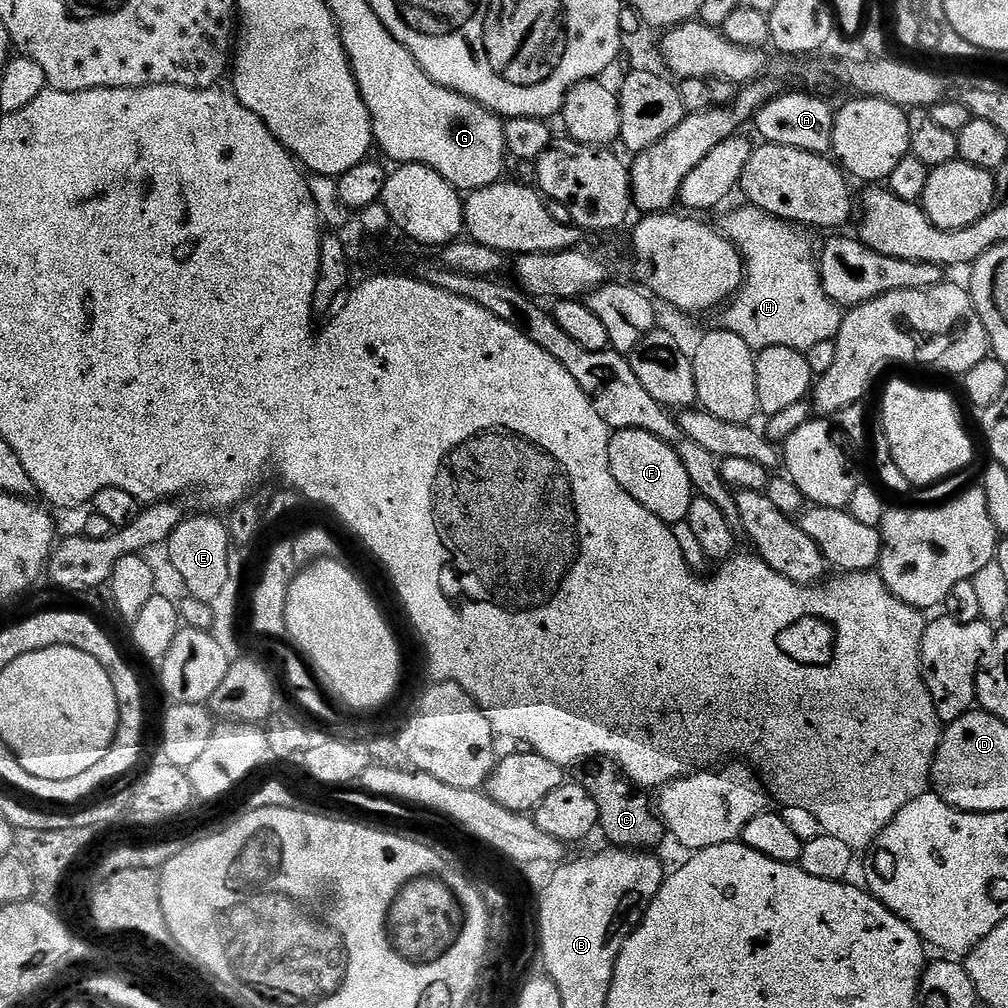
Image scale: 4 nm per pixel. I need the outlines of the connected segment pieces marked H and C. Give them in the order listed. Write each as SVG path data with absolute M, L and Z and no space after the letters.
M743 206L736 208L722 223L722 231L735 245L744 259L745 276L739 291L723 309L721 327L738 334L753 351L780 345L806 352L815 343L833 340L841 328L843 311L829 298L821 286L820 269L815 249L800 234L801 229L766 214L761 208Z
M588 757L586 759L576 760L570 766L570 776L573 783L581 785L583 789L593 798L595 805L599 808L599 829L600 832L610 840L613 847L626 848L629 850L650 850L652 846L658 845L666 838L666 829L663 821L650 808L650 804L645 793L638 791L624 776L620 766L615 761L607 757Z

